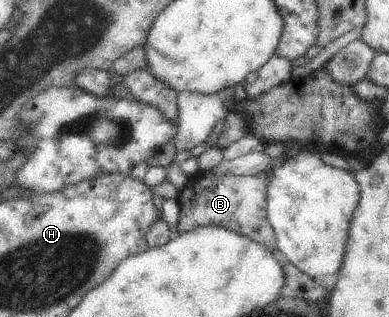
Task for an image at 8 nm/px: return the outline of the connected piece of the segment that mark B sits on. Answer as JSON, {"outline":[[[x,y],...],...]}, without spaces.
{"outline":[[[264,174],[234,175],[206,181],[192,177],[188,185],[180,191],[183,213],[179,232],[190,232],[201,226],[221,226],[260,241],[274,253],[279,253],[279,243],[268,214],[270,185],[271,176]]]}

